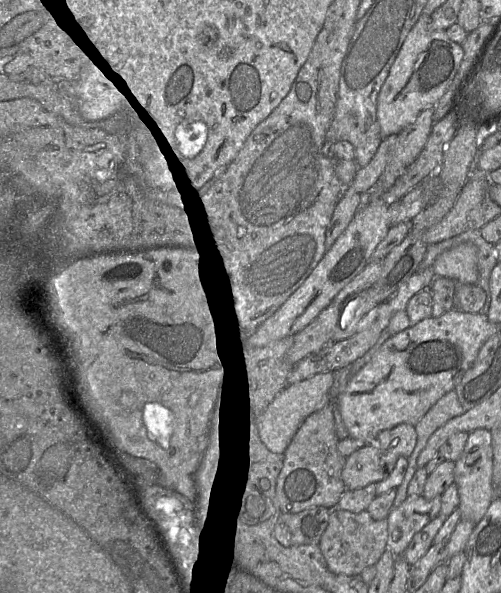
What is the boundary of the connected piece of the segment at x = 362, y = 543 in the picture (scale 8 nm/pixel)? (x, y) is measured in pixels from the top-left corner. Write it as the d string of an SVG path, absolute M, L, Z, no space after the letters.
M339 508L330 509L333 510L319 542L327 567L338 575L360 575L367 567L376 565L387 550L387 519L375 520L367 511L353 513Z

